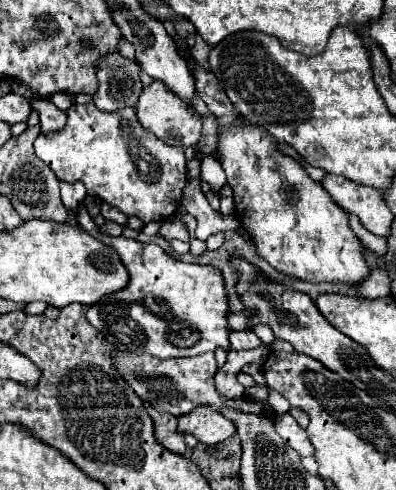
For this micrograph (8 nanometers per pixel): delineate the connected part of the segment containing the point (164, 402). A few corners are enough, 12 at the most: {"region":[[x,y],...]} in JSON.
{"region":[[213,352],[197,358],[115,354],[143,402],[169,414],[225,404],[263,414],[215,390]]}

